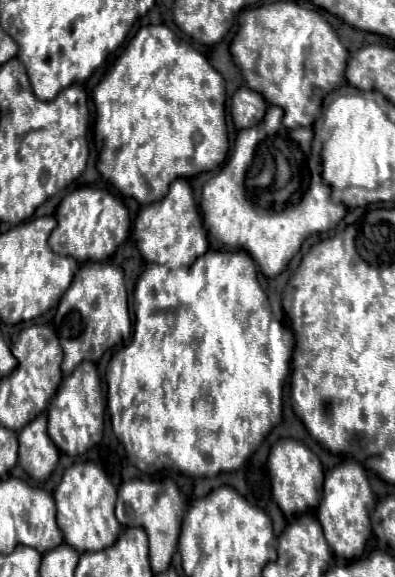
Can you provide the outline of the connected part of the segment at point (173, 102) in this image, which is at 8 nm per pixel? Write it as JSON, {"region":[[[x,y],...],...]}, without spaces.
{"region":[[[145,26],[145,28],[141,28],[137,32],[137,36],[127,44],[127,48],[123,50],[123,54],[117,58],[117,62],[109,70],[109,74],[95,86],[95,90],[93,90],[93,102],[95,102],[95,112],[97,112],[95,138],[101,142],[97,170],[121,194],[135,198],[139,204],[159,202],[161,198],[165,198],[165,194],[169,190],[169,184],[175,178],[191,178],[191,176],[197,176],[201,172],[209,172],[209,170],[217,168],[225,160],[225,156],[227,156],[229,140],[227,140],[227,126],[225,126],[225,82],[223,82],[221,74],[209,64],[209,60],[203,54],[199,54],[191,44],[179,40],[167,26]]]}

